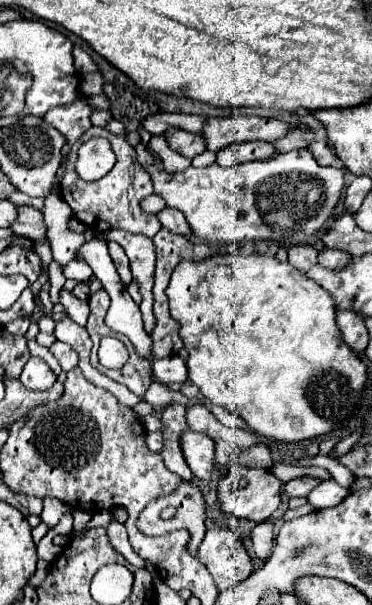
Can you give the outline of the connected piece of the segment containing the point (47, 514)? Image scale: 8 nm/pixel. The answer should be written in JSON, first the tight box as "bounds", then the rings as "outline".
{"bounds":[41,498,69,528],"outline":[[[45,498],[43,500],[43,512],[41,512],[41,522],[45,524],[45,526],[49,526],[49,528],[53,528],[57,522],[59,522],[59,518],[63,516],[63,512],[67,512],[69,508],[67,508],[67,504],[61,504],[61,500],[57,500],[57,498]]]}

